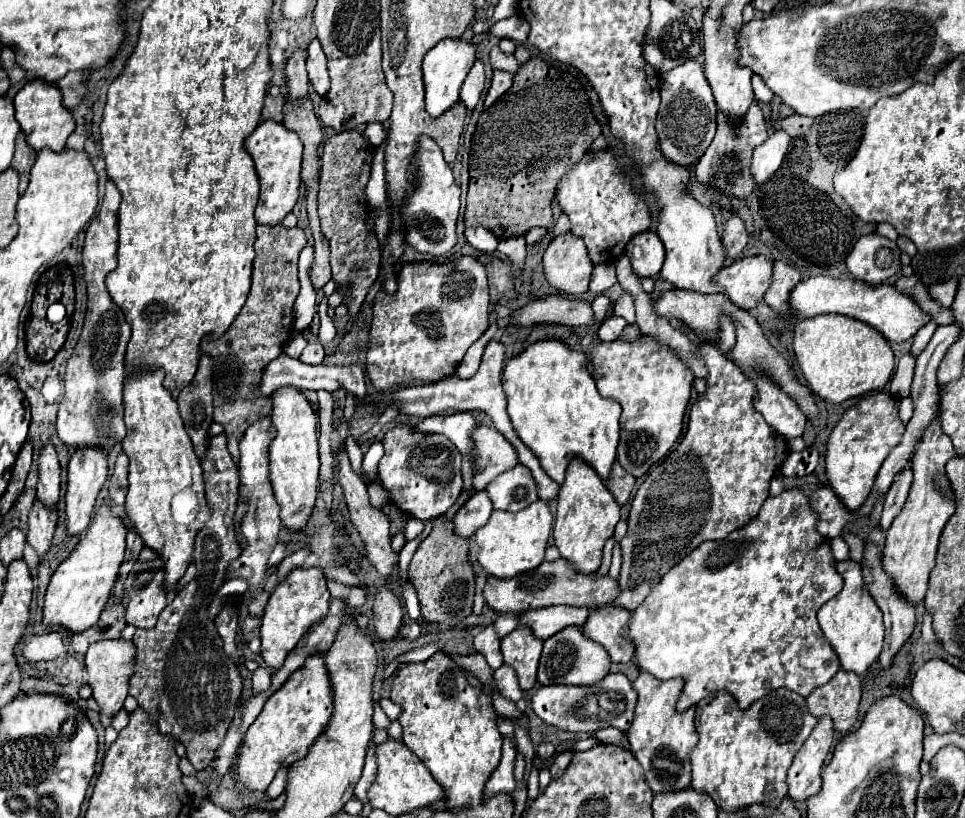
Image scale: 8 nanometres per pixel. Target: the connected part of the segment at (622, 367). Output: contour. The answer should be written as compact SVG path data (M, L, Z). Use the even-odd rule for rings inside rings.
M639 336L637 340L613 340L613 342L595 342L591 348L591 364L593 364L593 380L597 384L597 390L601 396L615 398L621 408L621 434L625 434L619 440L617 448L617 462L631 472L635 478L649 472L649 468L663 460L663 456L671 450L671 446L677 442L681 430L683 430L683 416L687 410L687 404L691 400L693 390L693 372L683 364L683 360L665 344L659 344L655 336Z

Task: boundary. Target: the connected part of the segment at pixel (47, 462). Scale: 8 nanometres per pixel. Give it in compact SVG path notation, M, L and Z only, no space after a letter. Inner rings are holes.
M47 442L39 454L37 498L45 506L55 506L59 500L59 460L51 442Z

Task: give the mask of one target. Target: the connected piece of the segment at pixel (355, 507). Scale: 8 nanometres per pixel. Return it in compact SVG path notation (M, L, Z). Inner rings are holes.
M339 450L339 482L343 486L343 494L345 494L345 502L347 502L347 510L349 510L349 518L353 522L353 526L357 528L363 544L365 544L365 550L367 550L367 556L369 556L369 562L377 568L379 574L383 576L389 576L393 566L399 562L399 552L395 552L391 548L391 534L389 534L389 518L383 510L379 508L373 508L371 502L369 502L369 494L367 494L367 484L363 484L363 480L351 470L351 464L349 464L349 458L347 458L347 452L345 450Z

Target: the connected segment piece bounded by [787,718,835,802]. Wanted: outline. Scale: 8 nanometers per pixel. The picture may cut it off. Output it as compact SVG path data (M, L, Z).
M821 718L803 748L797 752L787 774L789 796L793 800L803 802L821 790L821 766L833 744L833 734L833 720Z

